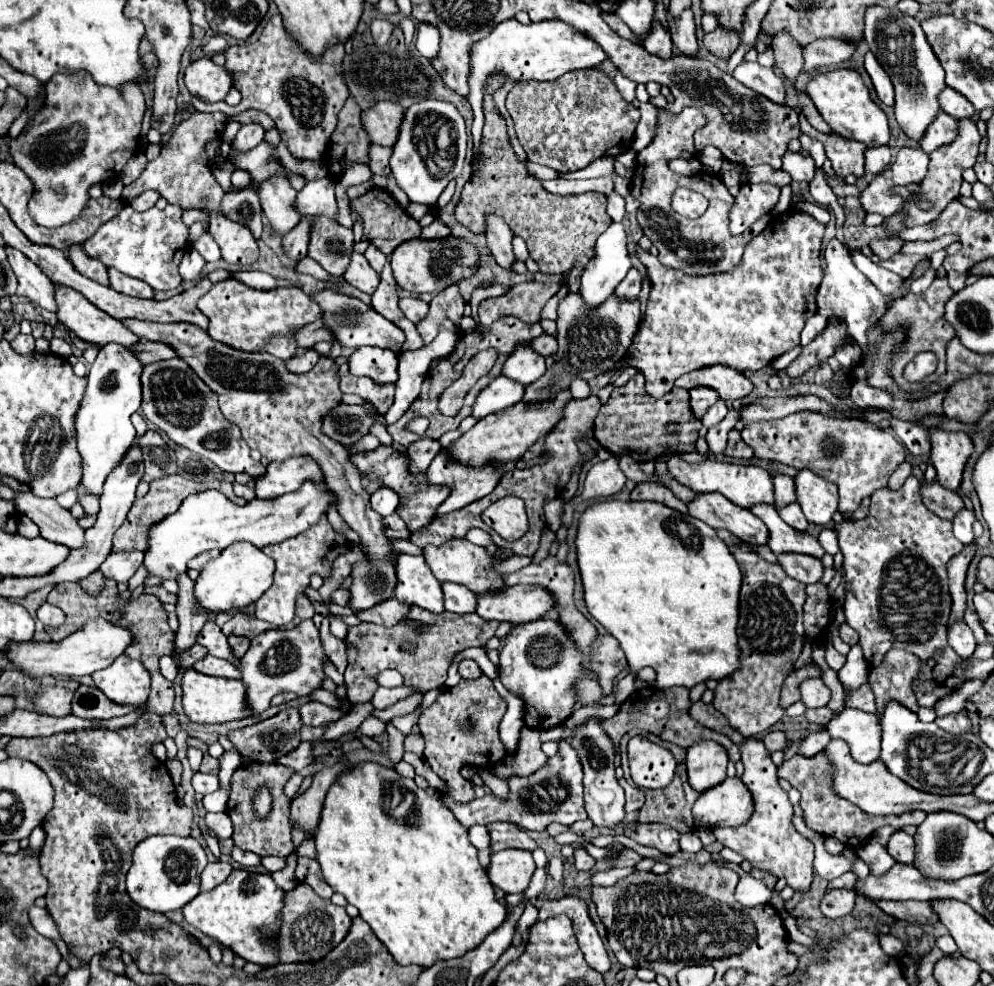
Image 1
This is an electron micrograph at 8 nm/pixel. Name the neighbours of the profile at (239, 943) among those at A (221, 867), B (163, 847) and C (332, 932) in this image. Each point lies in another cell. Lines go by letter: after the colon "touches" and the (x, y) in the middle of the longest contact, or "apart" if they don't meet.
A: touches (218, 884)
B: touches (191, 899)
C: touches (279, 927)

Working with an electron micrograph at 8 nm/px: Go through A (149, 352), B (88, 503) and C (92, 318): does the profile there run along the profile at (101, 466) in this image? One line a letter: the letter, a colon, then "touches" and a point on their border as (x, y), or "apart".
A: touches (136, 356)
B: touches (88, 492)
C: touches (117, 343)

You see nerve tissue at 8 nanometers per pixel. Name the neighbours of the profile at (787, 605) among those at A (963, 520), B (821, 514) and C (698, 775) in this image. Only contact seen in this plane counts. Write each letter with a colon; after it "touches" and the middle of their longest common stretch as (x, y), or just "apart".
A: apart
B: apart
C: apart

